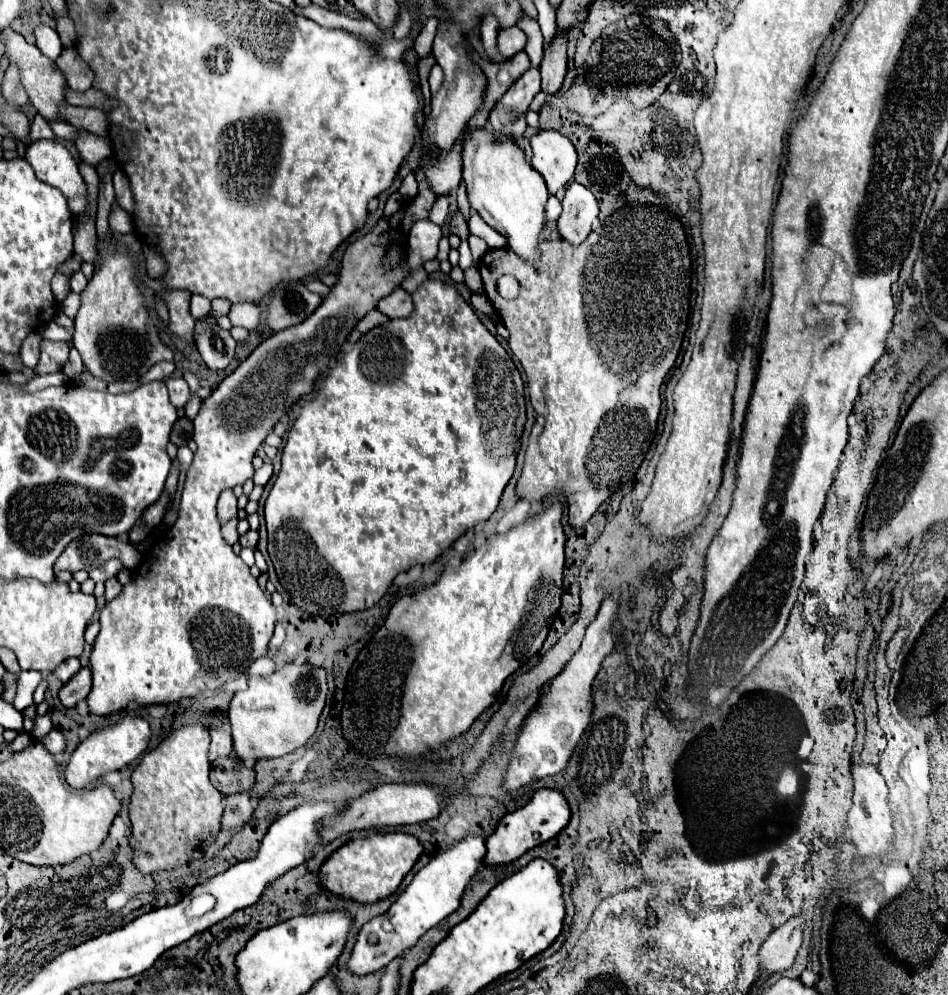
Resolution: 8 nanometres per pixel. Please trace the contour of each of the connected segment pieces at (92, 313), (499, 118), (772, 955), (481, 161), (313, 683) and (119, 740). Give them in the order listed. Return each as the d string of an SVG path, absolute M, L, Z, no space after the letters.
M115 252L105 256L103 264L97 268L93 278L89 280L87 288L81 292L81 308L75 316L75 334L73 334L73 344L79 350L83 358L85 368L95 376L105 382L113 380L139 380L141 374L145 374L151 366L163 360L173 360L173 352L159 340L155 324L151 324L149 314L143 304L143 296L139 292L139 286L135 282L135 262L131 256L123 252Z
M529 68L523 76L519 76L513 86L503 94L503 98L495 104L489 124L497 136L517 136L527 128L525 112L533 100L533 96L541 90L541 74L539 68Z
M797 916L787 920L783 926L779 926L763 944L761 948L761 976L767 978L773 972L787 970L789 964L797 956L797 950L803 944L803 928L805 928L805 916Z
M471 128L463 134L463 182L471 208L499 234L503 234L521 258L535 260L539 256L539 232L545 226L545 204L549 192L541 174L525 160L523 150L513 140L493 140L489 128Z
M285 664L279 672L265 678L249 678L249 688L233 696L229 704L229 722L233 730L233 748L237 758L251 766L263 758L281 758L301 748L317 730L327 696L327 678L323 668L309 664Z
M123 718L115 726L109 726L105 730L97 730L93 734L89 734L89 738L85 738L75 748L75 752L69 758L69 764L65 766L65 780L67 780L67 784L71 788L75 788L75 790L83 790L87 784L91 784L93 780L101 778L103 774L125 768L139 754L143 754L147 750L149 738L151 738L149 722L143 720L143 718Z

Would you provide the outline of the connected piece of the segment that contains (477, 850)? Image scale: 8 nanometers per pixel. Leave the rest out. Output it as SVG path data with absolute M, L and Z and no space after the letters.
M465 838L457 842L447 852L435 856L427 866L423 866L405 892L399 894L395 904L389 912L369 920L365 928L355 938L355 946L347 968L357 974L365 976L371 972L379 972L385 968L393 958L403 954L403 950L413 948L415 942L433 926L437 926L443 918L447 918L453 910L459 908L459 900L471 880L471 876L479 870L485 858L485 838Z

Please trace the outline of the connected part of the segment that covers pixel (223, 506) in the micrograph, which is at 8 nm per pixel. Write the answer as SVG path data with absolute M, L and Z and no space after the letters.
M225 490L217 502L217 518L221 524L225 524L235 516L237 516L237 498L233 496L233 490Z

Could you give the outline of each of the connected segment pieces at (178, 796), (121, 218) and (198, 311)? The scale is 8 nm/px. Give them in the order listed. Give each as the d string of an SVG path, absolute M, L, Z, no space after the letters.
M189 724L163 740L155 750L147 752L139 766L133 770L133 794L129 804L129 818L133 824L129 846L133 848L133 864L141 874L153 874L159 870L173 870L191 860L199 860L207 846L219 834L219 822L223 812L223 794L209 782L209 732L201 724Z
M119 206L112 210L109 216L109 226L112 232L128 234L133 232L133 218Z
M193 294L193 296L191 296L191 308L189 308L189 312L191 312L191 316L193 316L195 320L199 320L199 318L203 318L205 314L211 312L211 302L209 302L207 298L199 296L199 294Z

